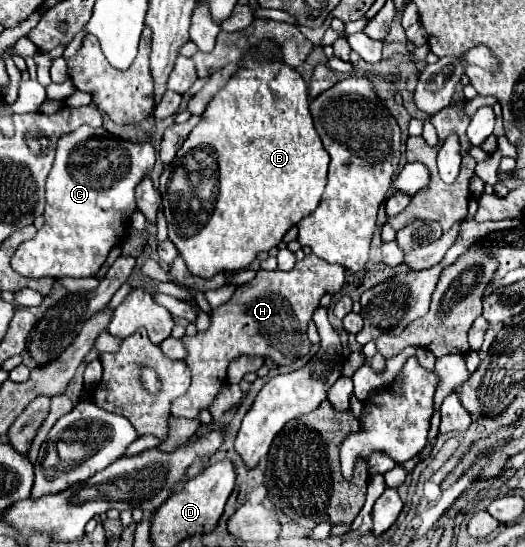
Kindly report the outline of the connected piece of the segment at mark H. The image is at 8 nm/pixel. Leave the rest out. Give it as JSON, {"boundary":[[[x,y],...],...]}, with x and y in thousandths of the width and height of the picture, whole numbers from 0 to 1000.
{"boundary":[[[583,466],[575,477],[564,477],[560,492],[552,495],[507,495],[495,492],[488,499],[488,506],[465,521],[457,521],[442,547],[411,565],[404,565],[400,572],[400,598],[392,605],[377,605],[373,612],[350,612],[343,623],[354,634],[354,667],[366,678],[366,704],[362,711],[328,733],[328,759],[335,766],[381,766],[381,751],[385,748],[400,748],[404,733],[411,729],[411,722],[419,718],[419,711],[430,704],[430,671],[442,656],[457,653],[457,649],[491,649],[491,653],[514,653],[526,667],[552,667],[556,660],[564,660],[568,653],[583,649],[590,642],[590,623],[583,616],[583,598],[594,587],[598,569],[606,565],[606,550],[617,536],[644,536],[655,521],[659,510],[659,492],[644,481],[625,481],[613,477],[610,470]]]}

